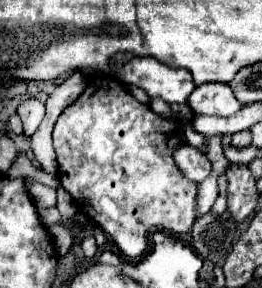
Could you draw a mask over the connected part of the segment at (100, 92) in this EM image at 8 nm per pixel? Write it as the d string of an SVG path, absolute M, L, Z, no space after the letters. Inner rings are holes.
M112 79L90 83L54 125L62 187L130 259L144 253L152 231L182 235L196 221L198 183L188 181L174 161L174 151L184 143L176 119L156 115Z

